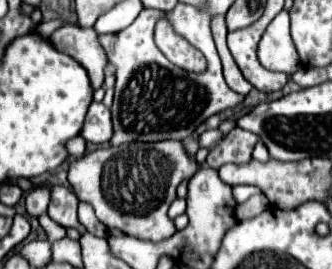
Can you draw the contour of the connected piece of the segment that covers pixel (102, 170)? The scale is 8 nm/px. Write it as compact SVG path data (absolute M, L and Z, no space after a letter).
M131 142L127 146L119 148L99 148L91 154L85 154L79 160L69 162L69 182L75 192L75 196L83 202L89 202L95 210L95 216L107 226L107 228L117 228L125 234L133 234L143 240L151 242L161 242L171 238L177 228L173 220L167 216L169 204L175 200L177 186L185 180L191 178L199 166L187 156L183 150L181 142L153 142L153 144L143 144L143 142Z

